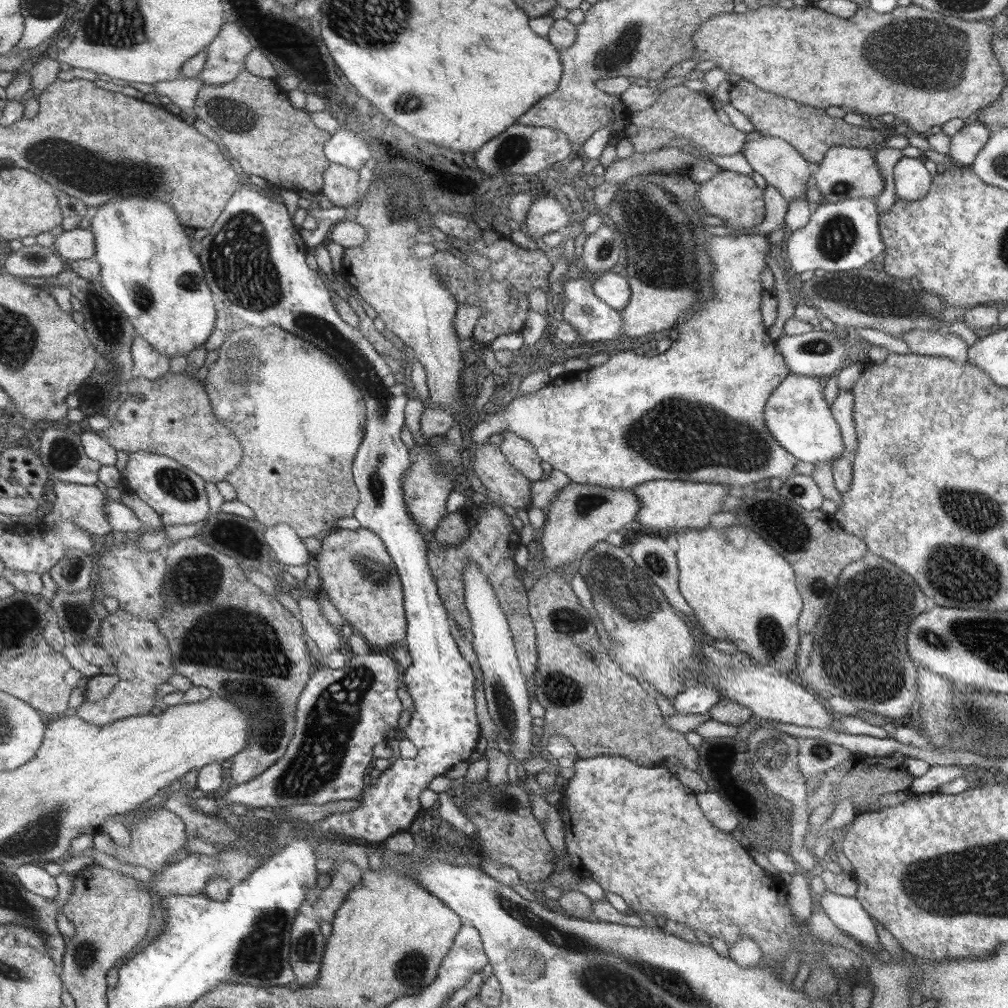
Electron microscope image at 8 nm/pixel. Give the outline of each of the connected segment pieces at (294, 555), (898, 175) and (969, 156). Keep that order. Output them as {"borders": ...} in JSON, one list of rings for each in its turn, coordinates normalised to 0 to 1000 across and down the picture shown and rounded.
{"borders":[[[[285,520],[263,523],[261,534],[269,545],[271,556],[277,560],[284,562],[304,561],[306,548],[302,540],[300,540],[299,535],[295,532],[295,529],[289,523],[285,522]]],[[[896,156],[887,163],[886,181],[889,196],[912,198],[923,186],[924,174],[916,166],[916,158]]],[[[969,121],[957,122],[943,137],[940,155],[950,165],[960,166],[975,147],[985,128]]]]}

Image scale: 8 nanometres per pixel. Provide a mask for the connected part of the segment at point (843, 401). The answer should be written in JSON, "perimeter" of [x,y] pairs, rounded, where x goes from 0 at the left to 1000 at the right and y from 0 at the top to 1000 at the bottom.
{"perimeter":[[[832,386],[830,393],[823,403],[825,404],[826,415],[833,424],[833,431],[836,432],[838,446],[842,453],[847,451],[850,443],[849,429],[846,423],[845,403],[846,394],[843,388]]]}

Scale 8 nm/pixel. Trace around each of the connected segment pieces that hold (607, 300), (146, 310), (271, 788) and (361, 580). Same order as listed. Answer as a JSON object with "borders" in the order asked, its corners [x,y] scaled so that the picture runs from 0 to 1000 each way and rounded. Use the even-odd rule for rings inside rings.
{"borders":[[[[598,270],[587,281],[587,290],[596,301],[600,301],[604,306],[615,309],[623,302],[627,294],[623,277],[614,272]]],[[[113,196],[95,206],[89,227],[95,233],[94,255],[101,266],[100,281],[128,314],[134,331],[158,351],[168,355],[186,352],[189,346],[202,341],[213,317],[210,290],[203,284],[202,268],[199,268],[195,254],[188,246],[188,236],[184,234],[172,205],[152,196]]],[[[365,648],[356,651],[354,667],[344,661],[342,655],[339,663],[327,664],[316,662],[313,665],[294,696],[294,720],[285,746],[275,756],[267,760],[262,767],[250,775],[236,778],[213,790],[219,798],[241,798],[243,801],[262,802],[271,800],[289,800],[292,798],[320,798],[333,794],[350,794],[360,786],[362,764],[368,758],[368,744],[376,736],[388,736],[396,726],[397,708],[401,704],[396,696],[394,683],[388,677],[396,677],[396,669],[386,651]],[[384,675],[384,681],[376,681],[376,677]]],[[[356,524],[354,526],[339,526],[332,525],[328,527],[325,531],[321,532],[318,535],[318,544],[314,550],[310,550],[311,560],[313,560],[313,565],[314,565],[314,573],[317,579],[317,583],[322,585],[326,597],[330,599],[332,605],[337,609],[339,614],[342,614],[342,617],[345,617],[344,621],[351,628],[358,628],[358,633],[362,633],[362,637],[366,639],[378,642],[378,643],[389,643],[397,638],[399,638],[402,629],[404,628],[404,613],[401,609],[401,598],[400,598],[400,581],[397,578],[397,570],[393,565],[392,560],[389,558],[388,552],[384,548],[381,539],[378,538],[378,535],[375,531],[370,530],[369,527]]]]}

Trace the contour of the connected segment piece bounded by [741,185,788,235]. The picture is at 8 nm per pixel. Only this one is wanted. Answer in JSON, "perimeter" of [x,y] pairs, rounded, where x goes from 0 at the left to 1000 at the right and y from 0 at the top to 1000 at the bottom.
{"perimeter":[[[760,184],[757,188],[759,216],[751,224],[736,228],[737,232],[763,232],[778,222],[782,200],[767,184]]]}

